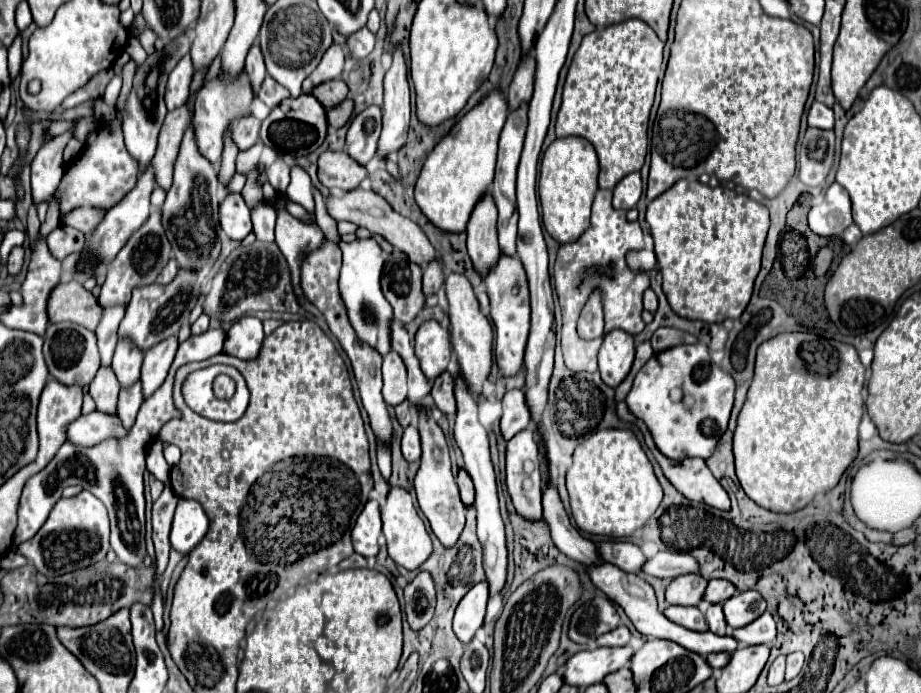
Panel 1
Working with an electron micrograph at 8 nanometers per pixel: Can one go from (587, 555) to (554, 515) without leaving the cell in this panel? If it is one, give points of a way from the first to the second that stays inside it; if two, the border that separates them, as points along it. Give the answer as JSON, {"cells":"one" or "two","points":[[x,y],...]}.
{"cells":"one","points":[[587,552],[566,537]]}

